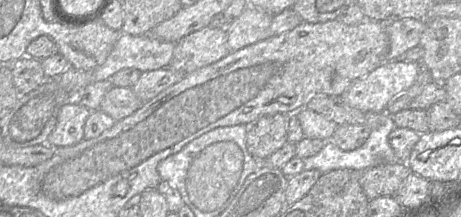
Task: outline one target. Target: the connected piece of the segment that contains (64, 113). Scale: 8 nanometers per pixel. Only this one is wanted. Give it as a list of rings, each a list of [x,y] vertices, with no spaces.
[[[65,103],[59,111],[56,127],[48,136],[46,144],[52,148],[60,148],[84,140],[84,125],[91,112],[80,104]]]

